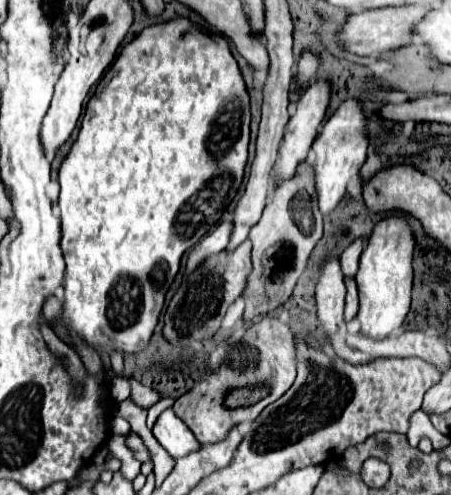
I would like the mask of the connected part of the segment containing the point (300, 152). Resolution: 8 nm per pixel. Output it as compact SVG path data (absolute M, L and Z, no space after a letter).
M321 79L317 83L313 83L297 101L297 109L295 113L291 115L289 123L287 123L287 129L285 129L285 135L283 135L283 141L279 145L279 157L273 165L273 171L271 171L271 177L273 181L285 181L285 179L293 179L295 173L297 173L297 167L299 163L303 163L307 159L307 153L309 153L309 147L317 135L317 127L321 125L323 117L325 117L325 109L327 109L327 103L329 103L329 93L331 93L331 85L329 81Z

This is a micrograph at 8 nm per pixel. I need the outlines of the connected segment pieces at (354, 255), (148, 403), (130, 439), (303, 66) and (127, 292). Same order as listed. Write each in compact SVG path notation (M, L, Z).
M357 239L353 245L349 245L343 255L339 257L339 263L341 263L341 271L343 271L343 277L345 279L353 279L357 269L359 269L359 257L361 257L361 251L363 251L363 241Z
M129 379L131 381L131 399L139 405L139 407L143 407L145 411L149 409L149 407L153 407L157 401L161 401L163 399L163 395L157 391L157 389L153 389L153 387L145 387L143 383L139 383L139 381L135 381L135 379Z
M129 431L129 433L125 435L125 443L127 443L127 447L135 453L135 457L137 457L141 463L151 461L151 453L149 453L147 445L143 443L143 439L141 439L135 431Z
M303 51L301 59L299 59L299 63L297 63L297 81L299 81L301 87L315 75L317 65L319 65L319 59L317 59L313 53Z
M173 19L169 23L151 25L143 29L131 43L123 47L121 55L103 75L93 97L89 99L79 135L59 169L59 185L61 185L59 211L61 211L61 229L63 229L61 249L65 255L67 273L63 281L63 289L65 289L63 307L57 321L53 323L53 331L59 335L61 341L73 347L73 339L77 337L97 351L105 349L105 345L147 347L159 323L159 315L165 305L165 293L181 267L183 253L217 225L217 221L225 211L225 203L229 203L229 195L233 195L233 191L243 181L243 167L247 163L247 145L249 145L249 121L251 121L249 95L245 91L243 77L239 73L237 61L231 55L227 39L211 37L187 19Z

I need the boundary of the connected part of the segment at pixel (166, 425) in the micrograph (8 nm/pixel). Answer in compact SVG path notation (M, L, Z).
M167 409L161 413L153 427L153 435L159 441L159 445L173 457L185 457L193 451L201 449L201 443L197 437L191 433L191 429L173 413L173 409Z

